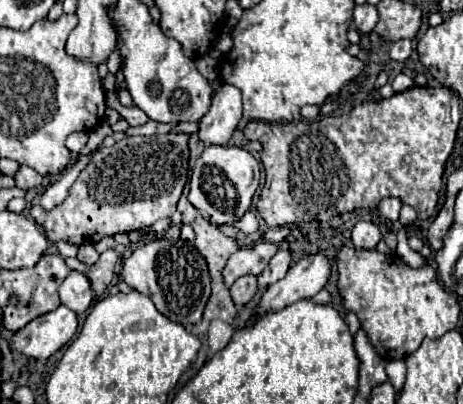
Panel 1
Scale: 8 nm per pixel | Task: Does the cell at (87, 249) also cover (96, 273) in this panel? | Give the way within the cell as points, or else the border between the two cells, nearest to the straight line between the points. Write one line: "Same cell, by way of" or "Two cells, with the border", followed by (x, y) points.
Two cells, with the border (76, 258), (81, 263), (83, 263), (83, 265), (88, 265), (90, 267), (92, 264), (95, 264), (98, 261), (99, 255)

